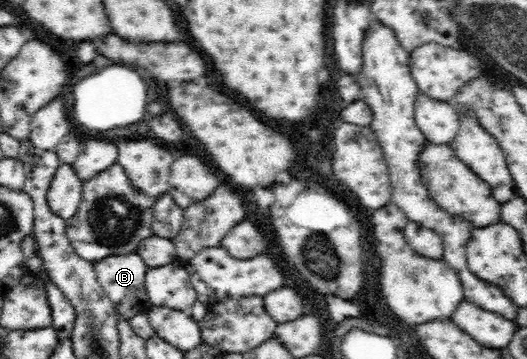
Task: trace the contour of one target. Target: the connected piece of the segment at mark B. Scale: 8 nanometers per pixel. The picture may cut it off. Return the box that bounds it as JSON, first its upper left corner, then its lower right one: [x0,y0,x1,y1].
[94,252,151,321]

